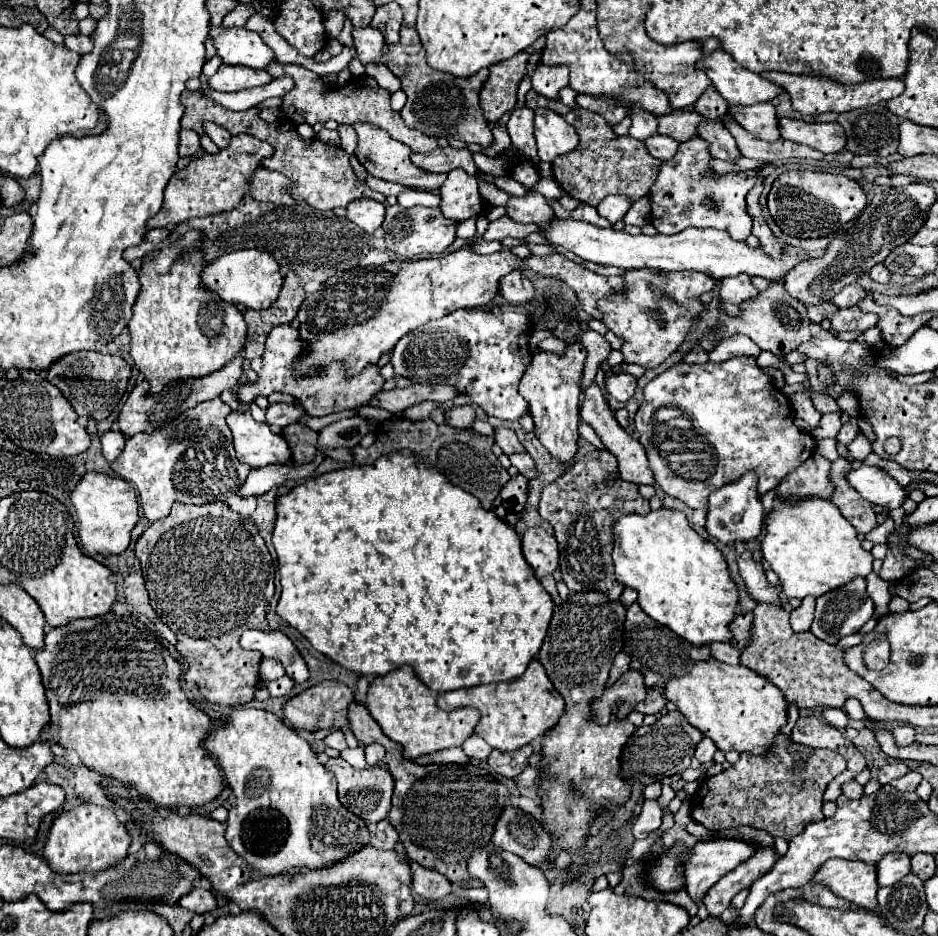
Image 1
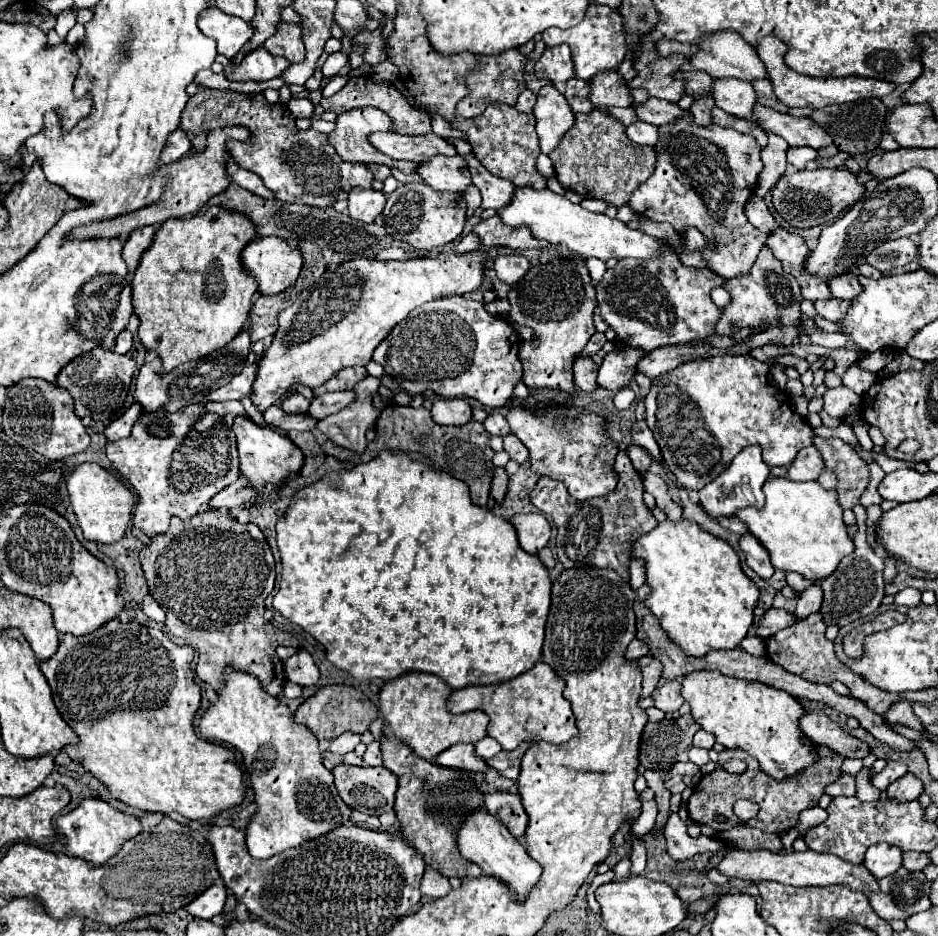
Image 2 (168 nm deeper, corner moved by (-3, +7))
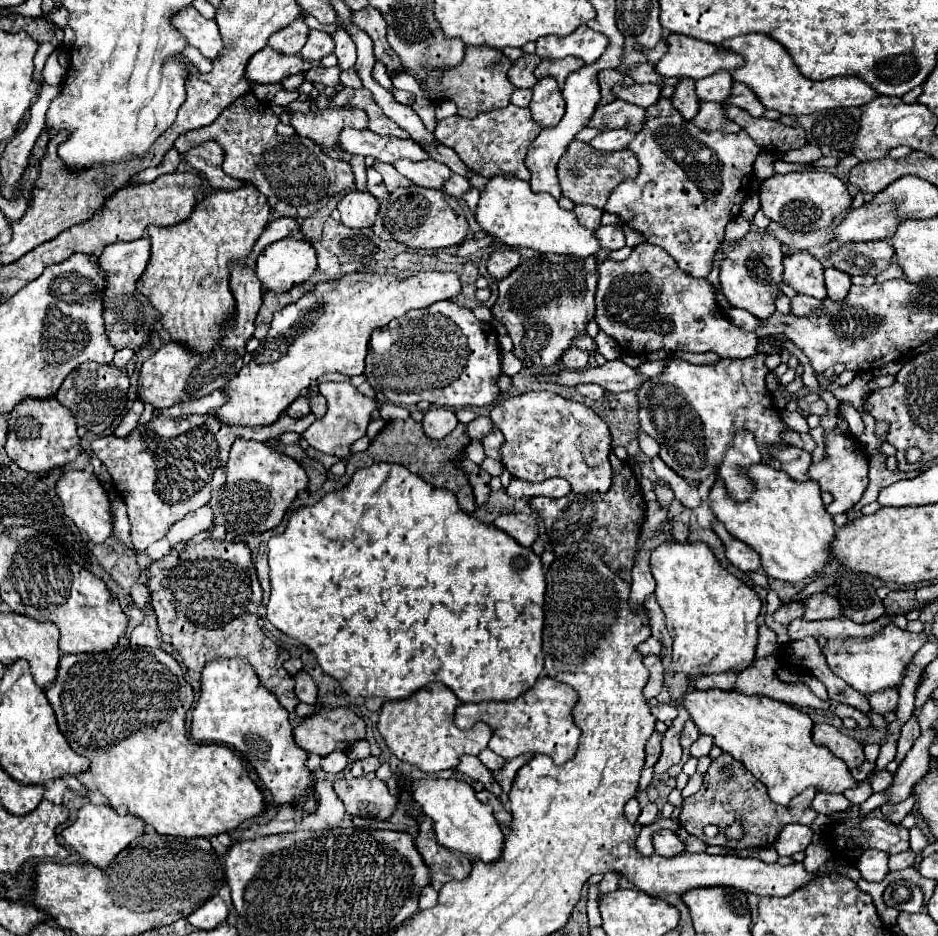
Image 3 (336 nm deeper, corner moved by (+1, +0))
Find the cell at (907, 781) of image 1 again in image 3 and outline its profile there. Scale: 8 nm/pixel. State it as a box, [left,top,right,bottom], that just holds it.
[880,796,916,822]

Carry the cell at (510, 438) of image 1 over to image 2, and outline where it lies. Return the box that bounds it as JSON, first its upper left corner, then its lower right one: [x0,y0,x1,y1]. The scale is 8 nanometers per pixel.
[482,413,510,437]

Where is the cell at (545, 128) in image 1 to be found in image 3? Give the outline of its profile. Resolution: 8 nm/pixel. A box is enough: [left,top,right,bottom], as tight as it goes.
[530,78,564,128]

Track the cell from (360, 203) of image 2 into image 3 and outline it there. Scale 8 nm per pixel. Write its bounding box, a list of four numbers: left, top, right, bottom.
[338,190,378,228]

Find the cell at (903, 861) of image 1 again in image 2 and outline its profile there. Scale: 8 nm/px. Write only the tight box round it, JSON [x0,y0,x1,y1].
[864,843,902,879]

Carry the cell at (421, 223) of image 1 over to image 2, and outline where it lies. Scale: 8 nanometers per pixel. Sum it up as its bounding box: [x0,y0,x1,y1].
[384,183,466,251]

